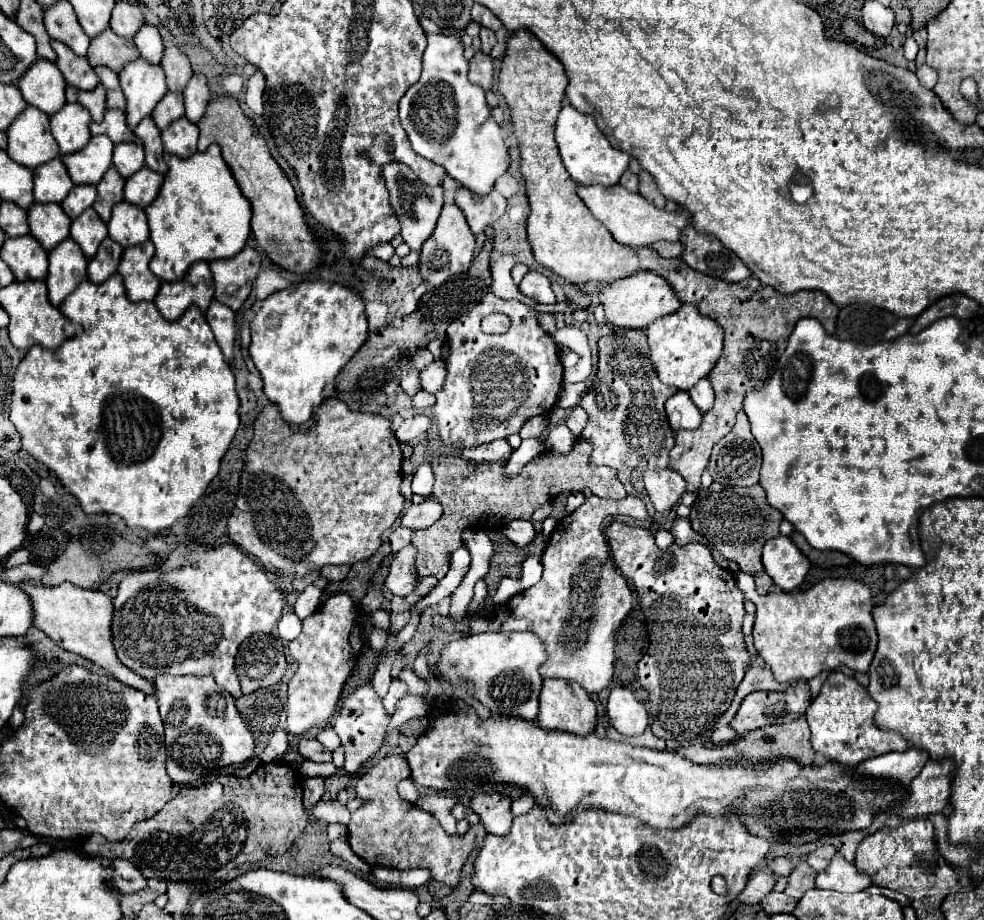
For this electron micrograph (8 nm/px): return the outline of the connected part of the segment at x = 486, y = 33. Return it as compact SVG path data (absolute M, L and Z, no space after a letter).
M482 27L482 29L480 29L480 41L482 41L482 51L484 51L484 53L490 53L490 49L492 49L494 43L496 43L494 31Z

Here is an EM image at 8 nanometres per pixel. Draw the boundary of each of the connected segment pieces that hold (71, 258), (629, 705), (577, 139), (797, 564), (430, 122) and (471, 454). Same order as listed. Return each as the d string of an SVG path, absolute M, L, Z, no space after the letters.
M64 239L52 251L48 251L48 299L58 307L68 293L72 293L82 281L86 281L88 259L80 251L74 239Z
M624 687L612 689L612 693L608 697L606 713L608 713L614 729L622 735L640 735L650 725L646 707L634 699L630 689L624 689Z
M564 105L560 109L554 135L556 135L556 143L558 143L560 157L562 157L566 171L580 185L616 185L620 175L628 169L630 155L614 149L604 137L604 133L596 127L592 117L578 113L570 105Z
M784 535L764 543L762 563L766 573L782 591L794 591L810 569L810 561L800 553L792 539Z
M426 35L428 47L422 59L420 79L400 99L400 123L408 135L410 147L424 159L442 165L446 173L462 183L462 187L476 195L488 195L500 175L508 171L508 145L504 141L502 127L492 121L492 109L486 103L484 89L468 81L468 61L462 55L462 41L446 35Z
M498 439L498 441L492 441L492 443L486 443L486 445L480 445L480 447L472 447L468 451L460 451L462 457L466 459L472 459L476 463L482 463L482 461L488 461L488 463L506 463L512 455L512 447L506 439Z

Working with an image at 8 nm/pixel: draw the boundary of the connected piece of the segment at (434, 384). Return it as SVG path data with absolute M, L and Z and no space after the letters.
M434 361L432 365L428 365L422 373L420 373L420 381L422 381L422 389L436 393L444 387L444 379L446 379L446 363L444 361Z

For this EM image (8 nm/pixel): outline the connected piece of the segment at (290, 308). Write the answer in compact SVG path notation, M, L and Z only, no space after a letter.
M302 281L288 289L276 291L262 301L256 301L252 311L254 311L254 319L250 323L252 341L248 351L256 369L262 375L264 393L274 405L278 405L278 411L284 421L292 425L302 425L310 419L314 407L318 407L324 399L334 395L336 375L368 339L364 299L340 283Z

